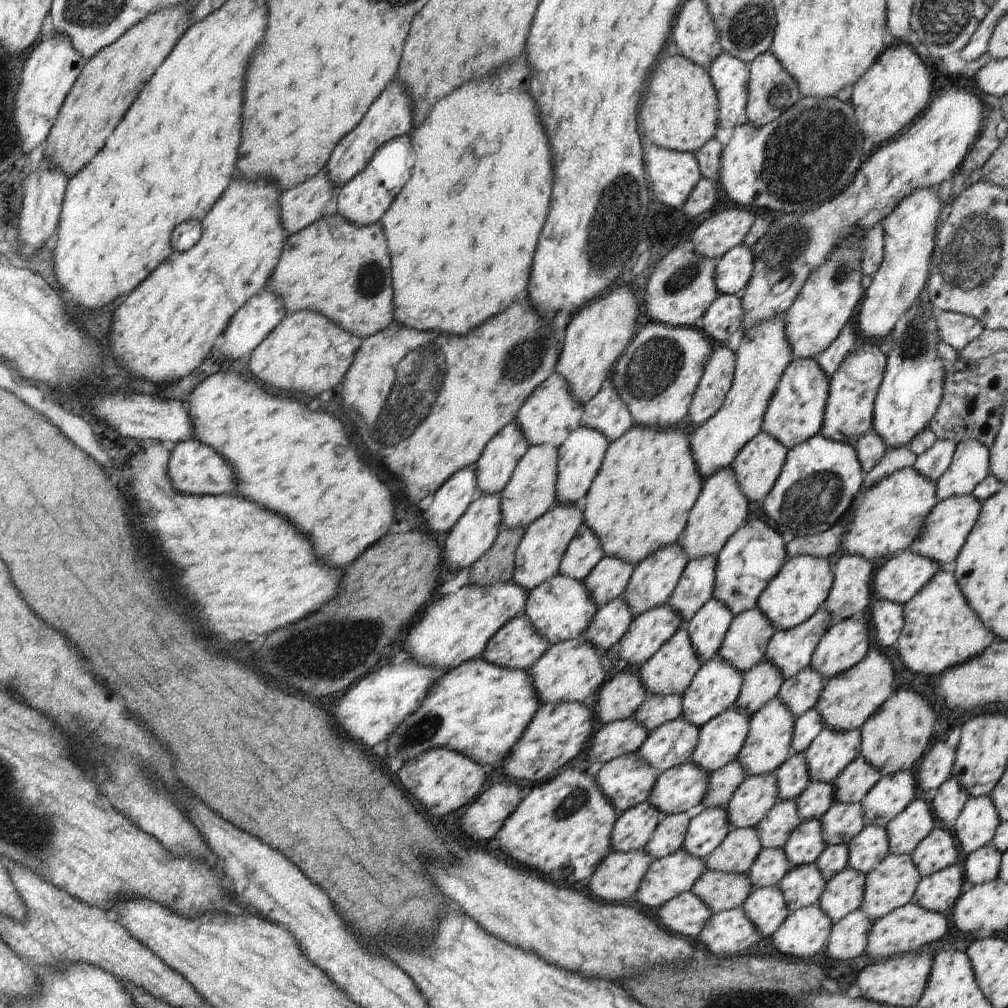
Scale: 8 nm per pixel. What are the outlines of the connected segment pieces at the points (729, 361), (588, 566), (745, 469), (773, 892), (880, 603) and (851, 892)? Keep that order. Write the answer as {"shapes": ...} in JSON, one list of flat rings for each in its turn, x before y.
{"shapes":[[[727,346,711,352,689,404,688,415,694,424,704,424,722,408,725,396,733,383,735,364,735,352]],[[584,523,566,547,559,573,571,579,583,581,604,556,599,538]],[[760,431,738,453,730,468,749,501,768,496,784,466,788,451,771,434]],[[777,886,753,889,741,907,762,938,771,937,789,915]],[[884,599,876,600,870,604,870,616,876,642,884,648,894,646,904,626,904,605]],[[843,868,826,881,826,886,816,904,834,924,851,912,860,909,865,880,865,874,853,868]]]}

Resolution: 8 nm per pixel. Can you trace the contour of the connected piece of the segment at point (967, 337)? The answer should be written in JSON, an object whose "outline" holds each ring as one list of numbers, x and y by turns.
{"outline":[[933,307,930,314,935,319,942,342,957,351,980,336,984,330,978,320,960,313]]}

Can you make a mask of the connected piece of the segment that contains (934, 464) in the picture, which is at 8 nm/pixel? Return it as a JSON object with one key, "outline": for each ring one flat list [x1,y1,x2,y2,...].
{"outline":[[938,439,926,452,917,456,914,470,919,475,936,482,950,466,957,443]]}

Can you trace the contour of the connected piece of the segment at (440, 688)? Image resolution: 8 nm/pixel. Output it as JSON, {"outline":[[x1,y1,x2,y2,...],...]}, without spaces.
{"outline":[[480,657,470,659,440,674,417,711,410,713,407,719,398,723,393,733,386,739,386,756,398,758,405,763,424,751,446,747,470,757,476,764,502,766,503,760,509,756,510,749,531,723,540,704,533,689,532,679,526,671,502,668]]}

